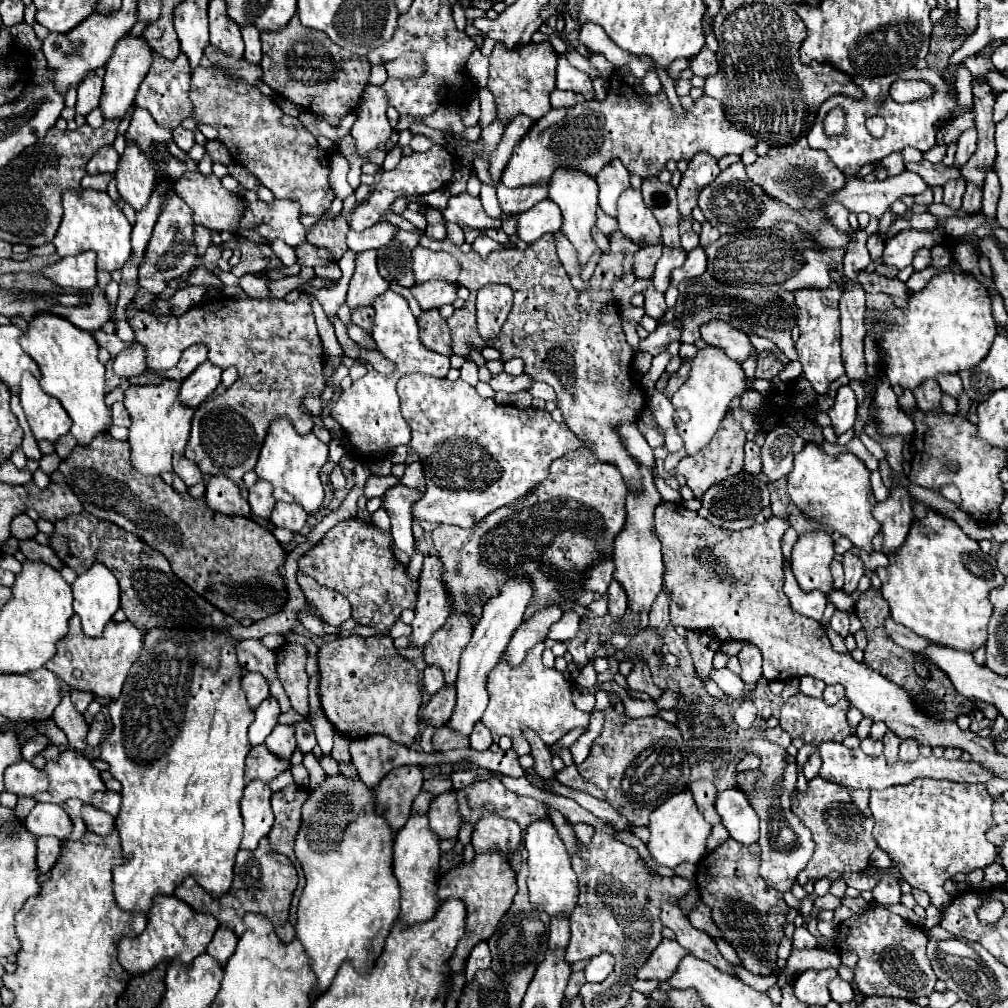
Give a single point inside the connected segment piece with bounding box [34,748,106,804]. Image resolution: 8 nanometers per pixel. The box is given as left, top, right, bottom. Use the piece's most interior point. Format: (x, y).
(73, 776)

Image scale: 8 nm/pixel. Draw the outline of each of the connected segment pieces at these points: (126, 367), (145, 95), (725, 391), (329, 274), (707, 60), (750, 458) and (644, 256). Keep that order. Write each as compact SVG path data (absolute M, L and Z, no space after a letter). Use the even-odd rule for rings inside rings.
M134 342L134 348L130 352L120 352L118 358L114 358L114 374L132 378L140 376L146 370L146 350L138 342Z
M154 54L154 62L138 88L136 106L146 108L152 114L152 118L156 120L156 124L160 124L164 128L176 128L184 118L192 116L194 106L190 104L190 94L188 94L190 76L192 76L192 68L184 54L180 54L176 60L164 60L158 54Z
M706 346L698 350L698 354L692 358L692 368L688 380L680 386L680 390L674 394L672 404L676 408L688 408L690 412L690 422L680 422L678 424L678 434L686 442L686 452L692 456L700 448L704 448L716 434L732 398L742 396L748 390L748 378L742 370L742 366L736 360L730 360L726 352L714 346Z
M338 263L328 264L328 266L316 266L314 272L317 276L323 279L332 279L338 281L342 277L342 271L340 270Z
M704 46L704 48L700 50L700 54L692 58L692 62L690 62L690 70L692 70L696 76L704 76L704 78L712 76L714 72L718 72L716 56Z
M748 442L744 446L746 452L746 462L744 462L744 470L752 476L758 476L762 472L762 462L760 462L760 448L756 446L756 442Z
M658 244L658 248L638 250L638 254L634 256L634 274L638 278L652 278L654 266L656 266L660 254L662 254L662 244Z

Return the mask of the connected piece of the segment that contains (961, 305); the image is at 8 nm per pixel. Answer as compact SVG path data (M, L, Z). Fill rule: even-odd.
M956 260L936 274L920 292L910 294L906 312L900 312L886 294L866 294L866 306L868 310L886 310L894 320L894 324L882 332L878 344L882 372L890 384L900 384L910 390L928 378L936 378L936 374L956 374L976 366L986 358L998 334L992 318L990 292L972 276L964 274Z

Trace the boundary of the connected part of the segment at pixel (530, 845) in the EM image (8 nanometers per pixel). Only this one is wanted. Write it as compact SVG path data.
M538 820L538 822L530 824L524 834L524 846L530 854L528 856L530 902L534 902L536 908L548 912L552 918L558 914L570 914L574 910L576 900L578 900L576 874L570 866L570 856L566 852L566 846L564 846L562 838L558 836L558 830L554 828L552 820Z

